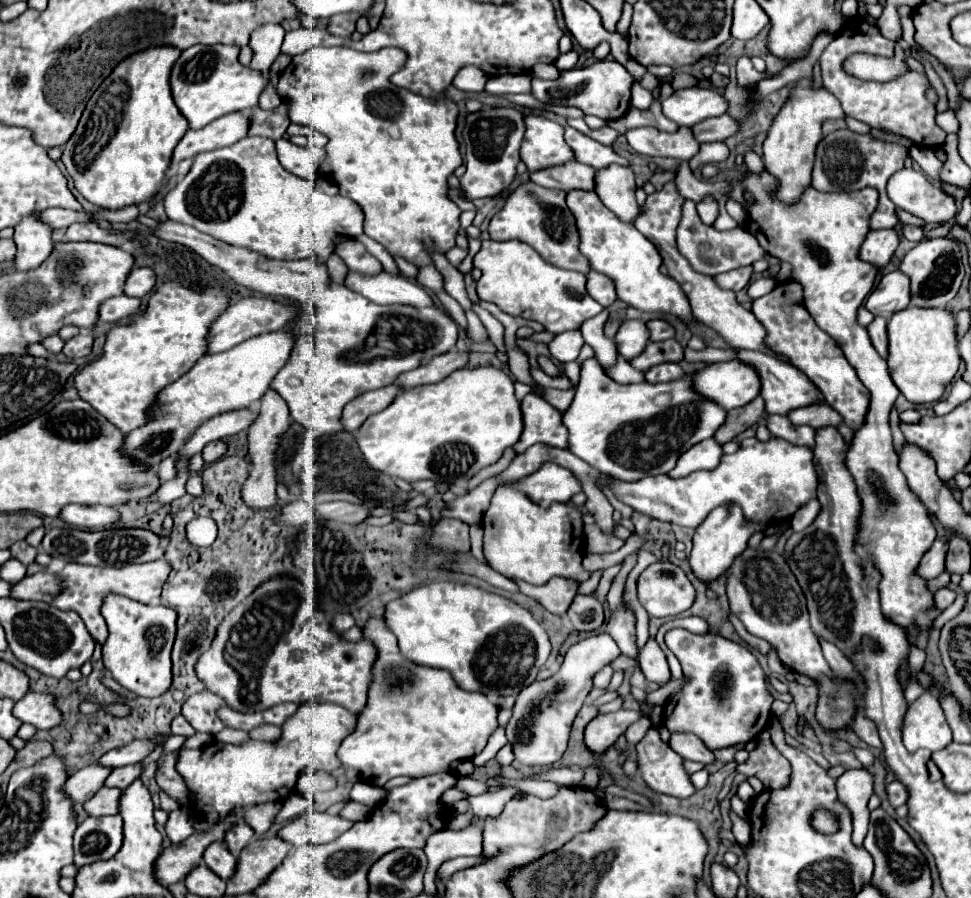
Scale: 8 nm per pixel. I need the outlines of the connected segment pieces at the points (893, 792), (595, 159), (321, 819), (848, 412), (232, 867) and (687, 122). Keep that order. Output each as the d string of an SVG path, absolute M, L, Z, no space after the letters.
M892 782L892 784L888 784L888 788L886 788L886 792L888 792L888 798L890 798L890 802L908 802L908 788L902 784L902 782Z
M566 126L566 132L564 132L564 140L568 142L568 146L572 148L574 152L574 158L582 164L588 164L596 170L600 168L606 168L610 164L622 164L622 166L628 166L628 160L618 156L610 146L604 146L592 138L588 138L586 134L574 130L572 126Z
M308 810L306 814L294 818L286 826L282 826L278 836L282 840L288 840L294 846L326 844L326 842L336 840L348 828L352 828L352 824L354 824L352 820L346 820L342 816L330 816L326 812Z
M794 280L778 284L768 296L762 296L752 302L752 314L766 328L766 348L788 358L802 374L806 374L820 388L826 404L832 406L844 418L844 424L858 430L868 410L868 390L864 388L864 384L860 384L856 370L848 364L836 340L832 340L824 330L820 330L804 308L800 284Z
M212 844L208 852L204 852L204 864L222 880L228 880L236 872L236 858L224 848L224 844Z
M682 88L676 90L670 98L662 100L662 112L666 118L674 120L678 126L694 126L700 120L722 116L728 104L724 96L720 96L712 88Z

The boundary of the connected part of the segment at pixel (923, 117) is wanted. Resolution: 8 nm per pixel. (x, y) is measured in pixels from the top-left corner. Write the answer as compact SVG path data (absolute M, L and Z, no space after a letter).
M852 16L846 20L842 30L836 34L836 38L828 44L828 48L820 56L824 88L840 100L846 116L856 118L856 120L868 124L870 128L906 136L916 146L924 146L924 148L942 146L946 140L946 132L936 124L936 106L924 96L926 90L930 88L928 78L920 76L916 70L908 70L900 78L894 78L888 82L856 80L854 76L844 72L844 60L852 54L872 54L872 56L890 58L890 56L894 56L894 42L880 36L880 30L876 26L872 26L866 18Z

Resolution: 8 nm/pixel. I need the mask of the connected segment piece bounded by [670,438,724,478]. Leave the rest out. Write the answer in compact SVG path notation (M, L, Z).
M708 438L680 456L676 468L670 472L670 478L684 478L696 470L712 470L718 466L722 454L722 446L714 438Z

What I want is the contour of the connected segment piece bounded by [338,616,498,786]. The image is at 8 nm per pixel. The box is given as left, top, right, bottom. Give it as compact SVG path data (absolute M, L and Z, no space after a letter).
M372 616L366 620L364 638L368 638L376 646L376 660L372 666L372 682L368 686L368 702L364 710L358 714L356 730L346 736L340 744L338 758L342 766L356 768L364 778L374 786L384 786L394 776L426 776L448 770L456 760L470 760L480 754L490 738L490 734L498 728L498 708L482 694L482 692L466 692L458 688L452 674L440 668L420 666L406 660L400 650L396 636L384 622L384 616Z

